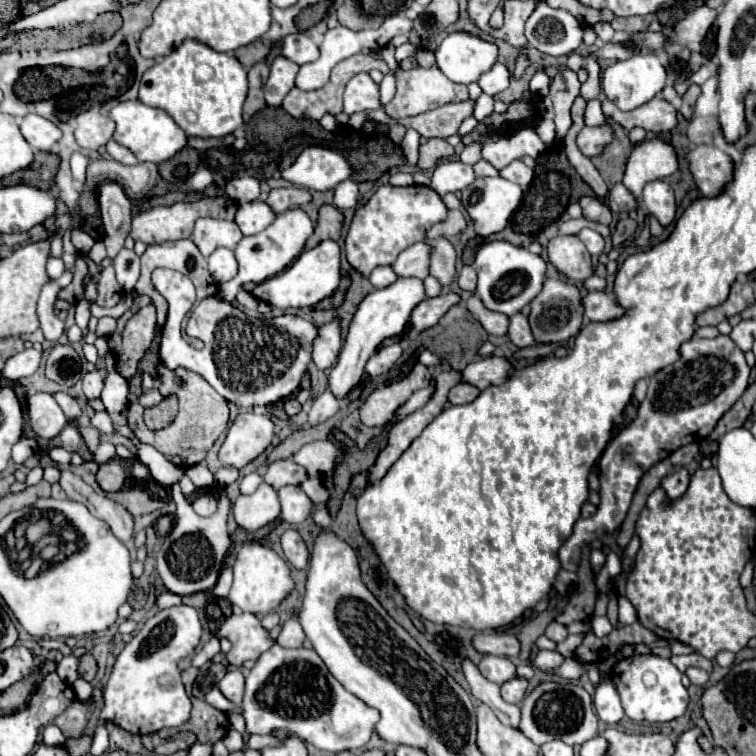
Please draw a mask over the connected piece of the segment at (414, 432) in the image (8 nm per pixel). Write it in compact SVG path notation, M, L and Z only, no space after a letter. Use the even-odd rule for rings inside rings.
M449 371L449 373L441 373L437 377L437 385L435 385L435 393L433 397L427 401L427 405L423 405L419 411L411 413L407 419L393 423L389 429L389 443L387 447L379 453L375 467L371 469L369 479L381 479L391 465L403 455L403 451L413 443L413 439L417 439L421 435L421 431L443 411L443 405L447 401L447 393L449 389L459 381L459 373L457 371Z

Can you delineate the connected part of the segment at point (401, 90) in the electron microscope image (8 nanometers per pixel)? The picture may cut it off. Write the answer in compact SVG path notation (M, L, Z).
M435 65L429 67L429 69L413 67L411 71L401 71L401 69L397 69L395 77L397 77L397 93L395 93L393 101L385 105L385 111L387 111L391 117L395 117L395 119L419 115L419 113L423 113L423 111L441 107L441 105L445 105L445 103L465 101L465 99L469 97L465 85L459 85L459 83L449 81Z

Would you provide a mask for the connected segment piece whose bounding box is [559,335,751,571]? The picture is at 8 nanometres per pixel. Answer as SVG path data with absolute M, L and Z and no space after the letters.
M719 335L715 339L697 339L697 337L693 337L691 341L681 345L681 359L677 363L673 363L671 367L665 367L663 371L657 371L653 377L649 377L647 397L639 407L637 419L629 425L629 429L625 427L623 431L619 431L609 441L607 449L603 451L603 455L599 459L599 481L601 481L599 495L601 495L601 503L599 503L597 513L593 517L579 519L575 523L573 535L559 549L559 559L561 559L563 569L577 571L577 567L581 563L581 549L583 549L585 543L591 543L593 539L597 539L597 527L621 527L621 523L625 519L625 513L627 513L627 505L623 501L633 499L633 493L637 489L639 479L645 475L645 471L651 465L665 459L675 449L679 449L683 445L689 445L691 441L705 439L713 431L717 421L733 407L733 403L747 389L749 373L751 373L751 367L745 361L745 353L733 343L733 339L729 335Z

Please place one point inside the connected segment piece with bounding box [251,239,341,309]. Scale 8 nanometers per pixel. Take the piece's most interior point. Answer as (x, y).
(316, 274)

